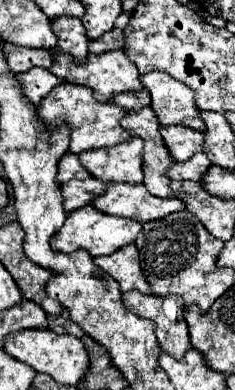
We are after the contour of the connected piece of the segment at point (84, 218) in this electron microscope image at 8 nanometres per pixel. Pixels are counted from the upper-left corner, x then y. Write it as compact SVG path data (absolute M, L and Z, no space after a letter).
M87 204L83 208L69 212L61 230L51 238L51 246L53 250L59 250L59 252L75 252L77 248L85 248L91 256L105 256L105 254L113 254L115 250L127 244L135 244L141 228L143 224L133 218L119 218L119 216L103 214L101 210L95 210L93 204Z

